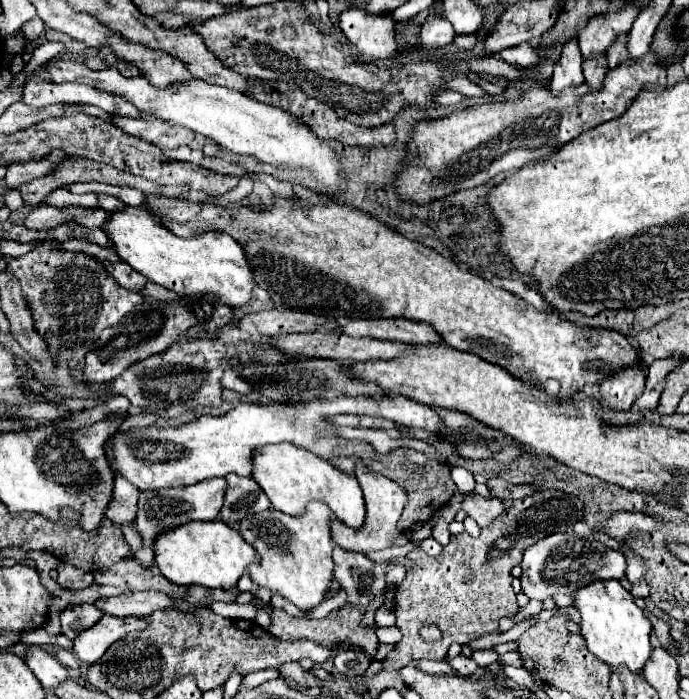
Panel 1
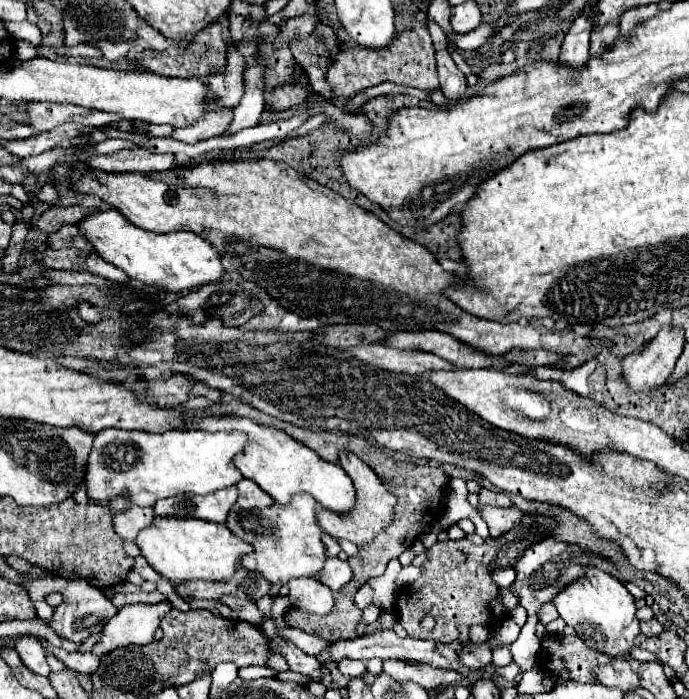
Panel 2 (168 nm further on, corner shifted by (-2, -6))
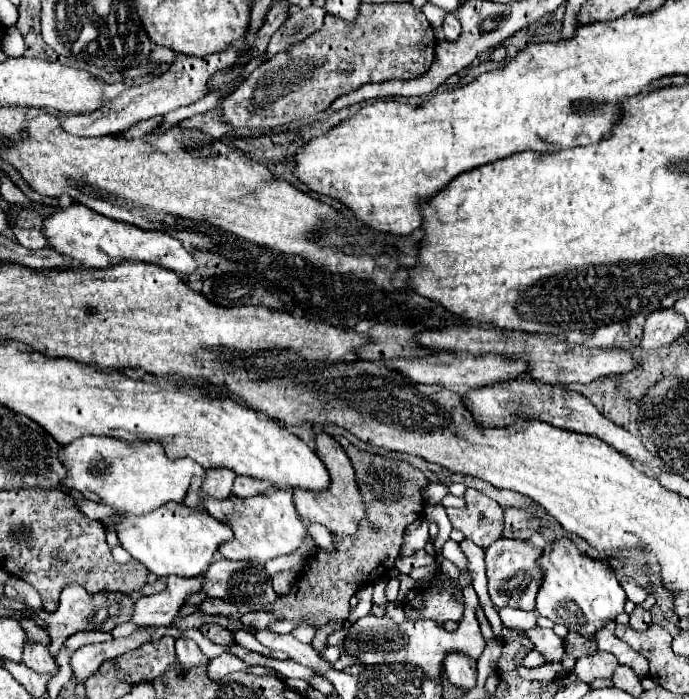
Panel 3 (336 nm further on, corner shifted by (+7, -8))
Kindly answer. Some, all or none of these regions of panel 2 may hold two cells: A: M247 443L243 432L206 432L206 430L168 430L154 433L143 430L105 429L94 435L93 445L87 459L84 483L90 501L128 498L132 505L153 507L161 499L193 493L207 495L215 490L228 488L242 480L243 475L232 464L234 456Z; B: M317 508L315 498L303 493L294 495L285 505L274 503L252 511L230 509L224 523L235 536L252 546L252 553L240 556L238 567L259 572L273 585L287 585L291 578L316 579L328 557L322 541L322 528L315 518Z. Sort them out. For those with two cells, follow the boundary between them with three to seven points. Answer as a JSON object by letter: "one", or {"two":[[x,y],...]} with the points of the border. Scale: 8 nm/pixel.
{"A":"one","B":"one"}

